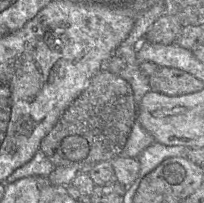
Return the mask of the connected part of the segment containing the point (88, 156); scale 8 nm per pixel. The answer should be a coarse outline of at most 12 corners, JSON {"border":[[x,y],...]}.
{"border":[[100,70],[43,137],[55,167],[119,157],[131,85]]}

